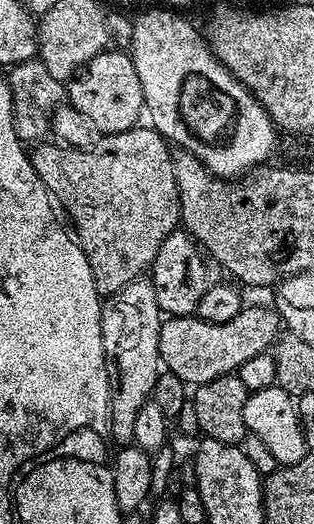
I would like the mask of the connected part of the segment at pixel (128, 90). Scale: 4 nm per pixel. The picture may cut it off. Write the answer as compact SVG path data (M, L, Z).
M107 48L82 66L67 83L68 105L77 109L95 124L101 136L127 132L142 121L145 101L135 72L132 53L121 48Z

